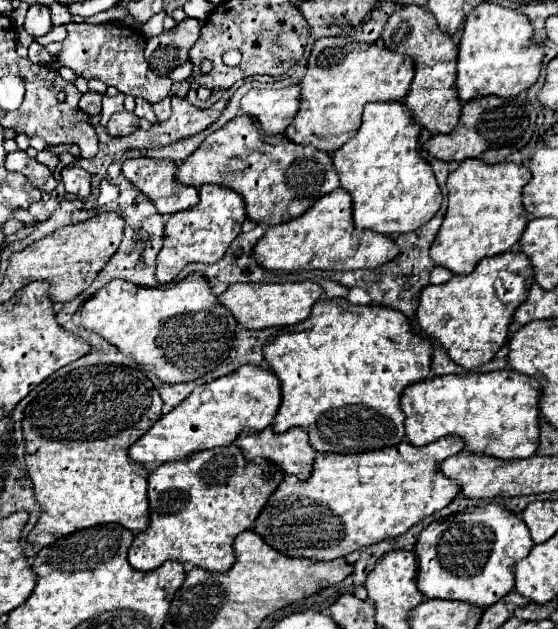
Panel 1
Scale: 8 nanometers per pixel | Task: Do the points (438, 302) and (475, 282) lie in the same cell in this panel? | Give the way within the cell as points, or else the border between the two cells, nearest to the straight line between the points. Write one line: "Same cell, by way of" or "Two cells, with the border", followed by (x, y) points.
Same cell, by way of (466, 282)

